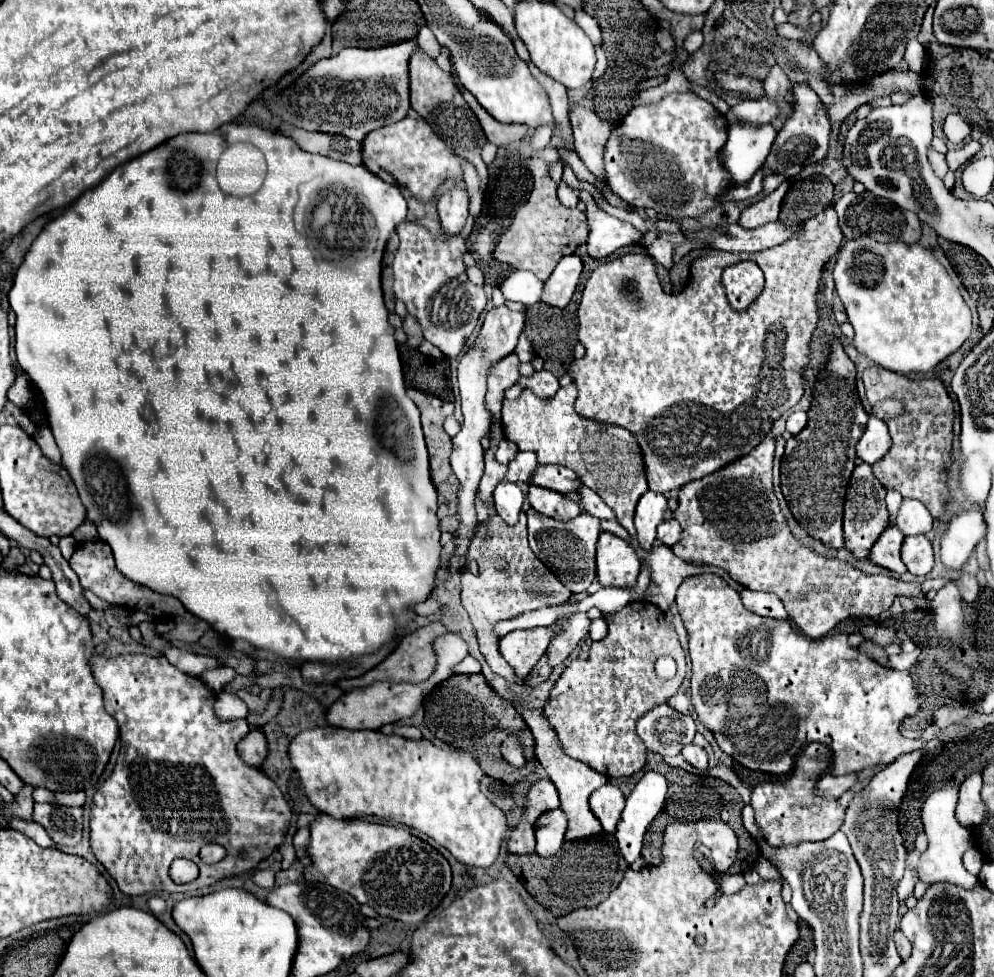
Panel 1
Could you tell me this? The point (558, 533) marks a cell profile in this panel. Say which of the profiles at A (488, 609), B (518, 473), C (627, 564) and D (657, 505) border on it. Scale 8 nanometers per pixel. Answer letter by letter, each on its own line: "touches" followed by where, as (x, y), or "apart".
A: touches (540, 560)
B: apart
C: touches (595, 554)
D: apart

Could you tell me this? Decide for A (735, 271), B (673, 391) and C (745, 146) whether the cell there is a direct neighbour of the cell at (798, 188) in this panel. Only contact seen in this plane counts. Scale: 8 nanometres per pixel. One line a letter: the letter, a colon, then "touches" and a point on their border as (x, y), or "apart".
A: apart
B: touches (817, 213)
C: apart

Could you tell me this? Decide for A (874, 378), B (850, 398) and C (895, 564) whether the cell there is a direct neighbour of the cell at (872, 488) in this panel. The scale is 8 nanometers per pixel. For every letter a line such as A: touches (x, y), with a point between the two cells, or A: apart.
A: touches (876, 478)
B: touches (844, 504)
C: touches (875, 541)

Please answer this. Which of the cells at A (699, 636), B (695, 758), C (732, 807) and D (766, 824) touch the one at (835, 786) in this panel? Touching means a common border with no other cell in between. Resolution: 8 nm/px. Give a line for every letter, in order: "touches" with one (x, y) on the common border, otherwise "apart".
A: touches (842, 774)
B: apart
C: apart
D: touches (821, 795)

